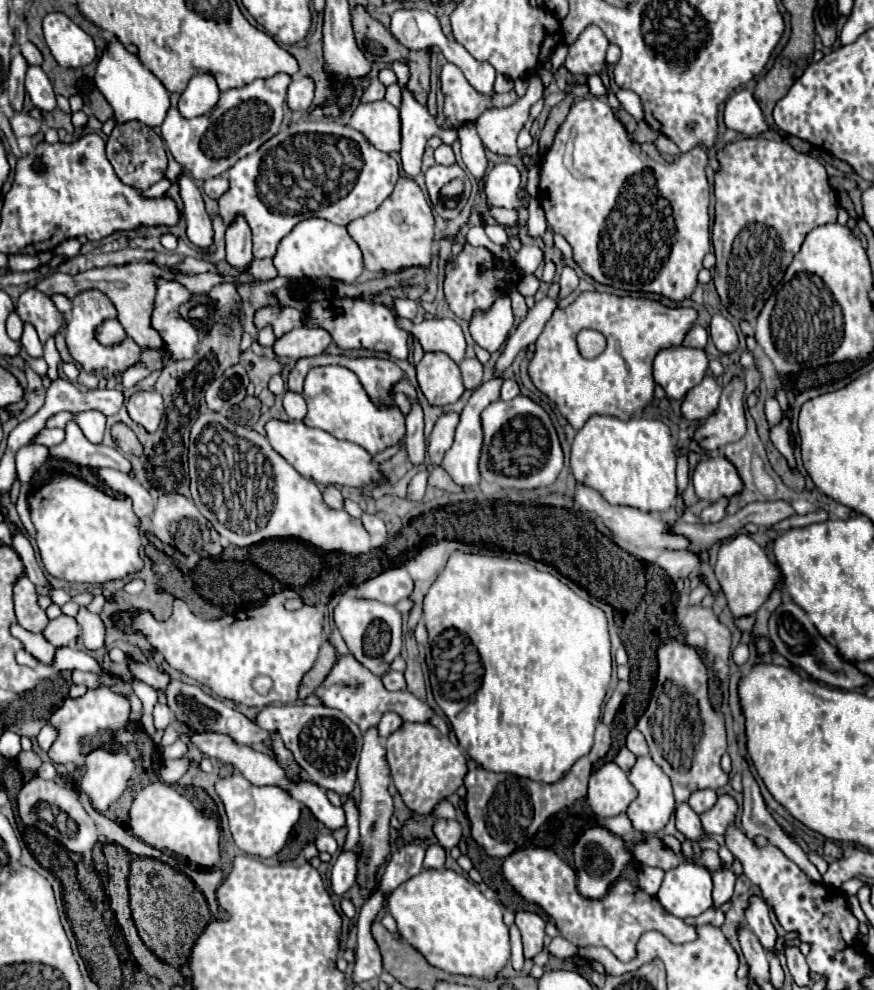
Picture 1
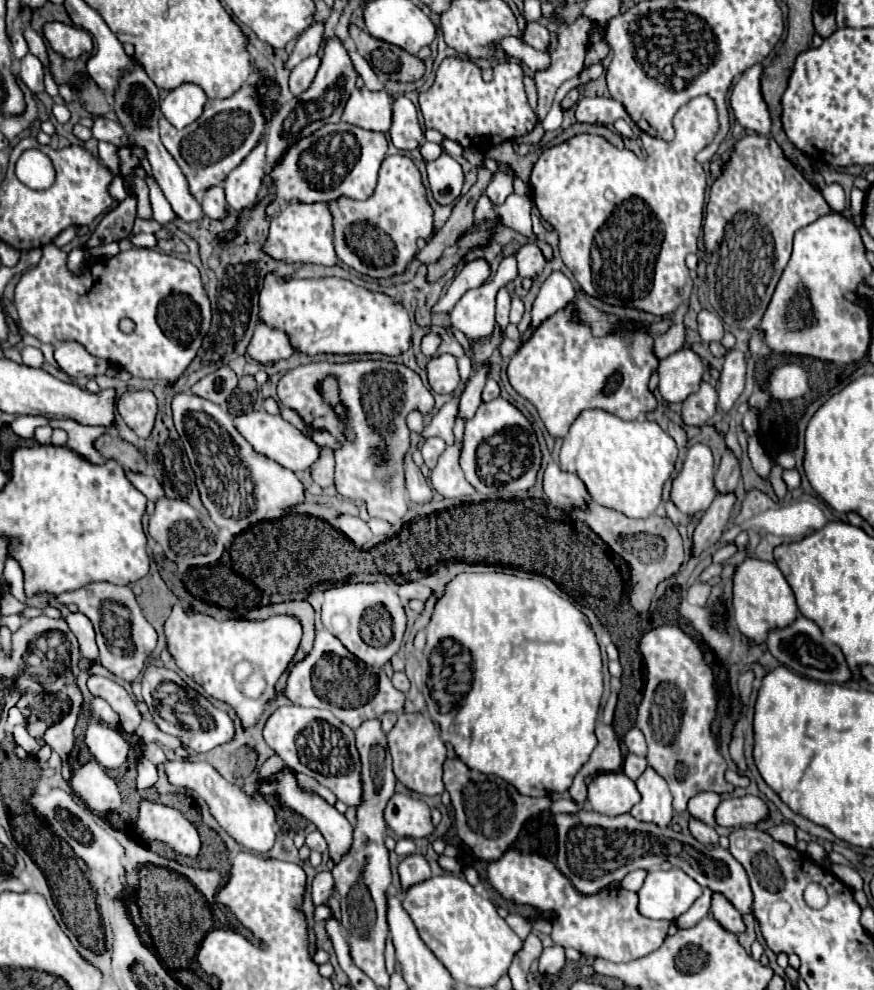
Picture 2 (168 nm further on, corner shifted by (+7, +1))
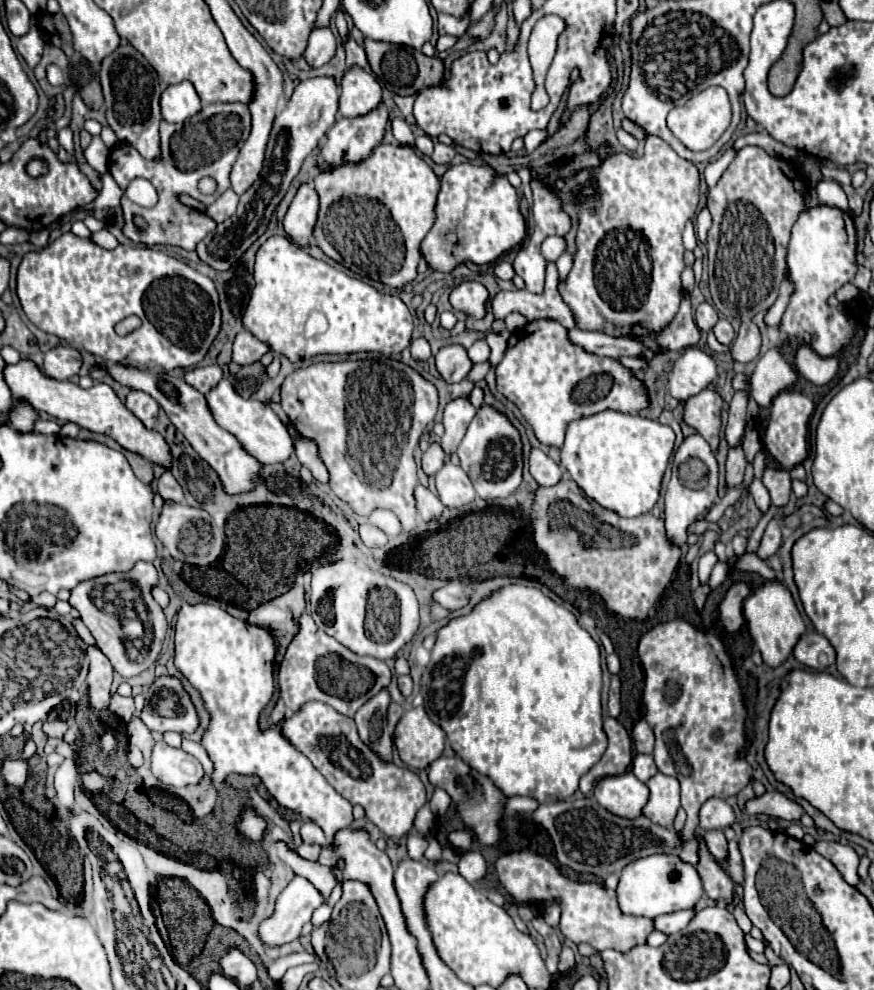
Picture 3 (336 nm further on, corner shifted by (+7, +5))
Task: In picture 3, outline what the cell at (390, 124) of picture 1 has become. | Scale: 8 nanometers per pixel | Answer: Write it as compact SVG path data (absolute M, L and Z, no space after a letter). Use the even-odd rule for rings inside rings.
M350 67L340 83L340 115L360 117L368 115L382 103L382 87L374 75L360 67Z

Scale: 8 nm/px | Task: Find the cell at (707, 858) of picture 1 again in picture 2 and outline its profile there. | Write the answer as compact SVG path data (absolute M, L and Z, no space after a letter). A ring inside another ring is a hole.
M580 809L578 813L554 815L554 823L558 829L558 869L572 881L572 885L584 893L592 895L600 889L622 881L624 875L636 869L656 869L664 861L670 861L674 867L688 873L702 887L718 891L734 903L734 907L742 913L750 913L752 907L752 889L746 877L744 867L730 855L728 849L708 849L698 843L692 835L676 833L670 827L662 829L652 823L644 823L630 813L608 817L596 813L592 809Z

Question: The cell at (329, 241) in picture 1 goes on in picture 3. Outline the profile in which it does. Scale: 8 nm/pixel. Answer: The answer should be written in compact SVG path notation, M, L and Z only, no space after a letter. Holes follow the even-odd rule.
M312 183L300 185L282 221L286 235L300 247L308 247L314 237L314 223L318 219L318 193Z

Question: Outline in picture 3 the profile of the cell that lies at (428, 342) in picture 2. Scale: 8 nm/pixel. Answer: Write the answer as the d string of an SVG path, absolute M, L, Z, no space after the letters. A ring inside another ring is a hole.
M424 338L414 339L410 345L410 351L412 351L412 357L414 359L428 359L430 357L430 345Z

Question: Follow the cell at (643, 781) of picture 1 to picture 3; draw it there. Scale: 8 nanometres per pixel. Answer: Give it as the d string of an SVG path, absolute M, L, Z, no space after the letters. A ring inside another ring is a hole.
M656 773L646 781L650 789L648 803L644 805L642 813L662 827L672 827L676 811L680 807L680 785L674 777Z

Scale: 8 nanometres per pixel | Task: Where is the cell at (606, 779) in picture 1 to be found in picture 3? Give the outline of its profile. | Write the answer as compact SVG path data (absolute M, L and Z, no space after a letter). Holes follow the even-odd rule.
M622 773L602 777L594 787L596 801L618 817L638 817L648 801L648 787L634 777L634 773Z

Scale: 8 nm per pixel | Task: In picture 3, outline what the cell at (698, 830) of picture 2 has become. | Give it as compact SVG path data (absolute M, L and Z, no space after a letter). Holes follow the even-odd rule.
M704 831L702 839L704 839L704 843L706 843L706 847L708 847L712 857L716 857L716 859L726 857L726 843L728 841L726 841L722 831Z

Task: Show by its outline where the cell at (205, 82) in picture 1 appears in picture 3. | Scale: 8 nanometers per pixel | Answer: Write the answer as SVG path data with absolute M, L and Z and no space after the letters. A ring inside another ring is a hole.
M182 81L178 85L170 85L160 97L162 117L168 123L184 123L192 115L196 115L202 107L198 93L190 81Z

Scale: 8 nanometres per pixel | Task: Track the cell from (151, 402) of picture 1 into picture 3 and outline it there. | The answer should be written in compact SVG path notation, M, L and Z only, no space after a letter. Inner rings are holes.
M130 391L126 395L126 407L144 423L144 427L148 429L154 429L154 423L156 423L156 417L158 417L158 403L146 395L144 391Z

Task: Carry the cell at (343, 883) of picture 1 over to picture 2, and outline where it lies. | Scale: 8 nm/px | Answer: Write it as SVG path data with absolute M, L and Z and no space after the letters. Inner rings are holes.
M328 871L318 873L314 877L314 881L312 881L312 903L314 903L314 907L318 907L330 899L332 887L334 887L334 881L332 881L332 875Z

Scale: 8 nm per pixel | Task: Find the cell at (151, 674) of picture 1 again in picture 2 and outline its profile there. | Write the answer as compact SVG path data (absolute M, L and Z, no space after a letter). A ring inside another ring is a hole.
M88 583L76 591L59 594L56 599L61 604L78 605L78 611L92 621L94 631L96 631L96 643L100 649L102 667L106 667L116 677L120 677L128 683L138 679L148 655L152 653L152 649L158 641L158 635L156 635L154 627L142 615L142 609L136 601L136 595L132 593L130 587L126 587L126 585L120 587L120 585L112 585L112 583ZM118 607L126 609L128 617L122 617L118 613L120 611Z

